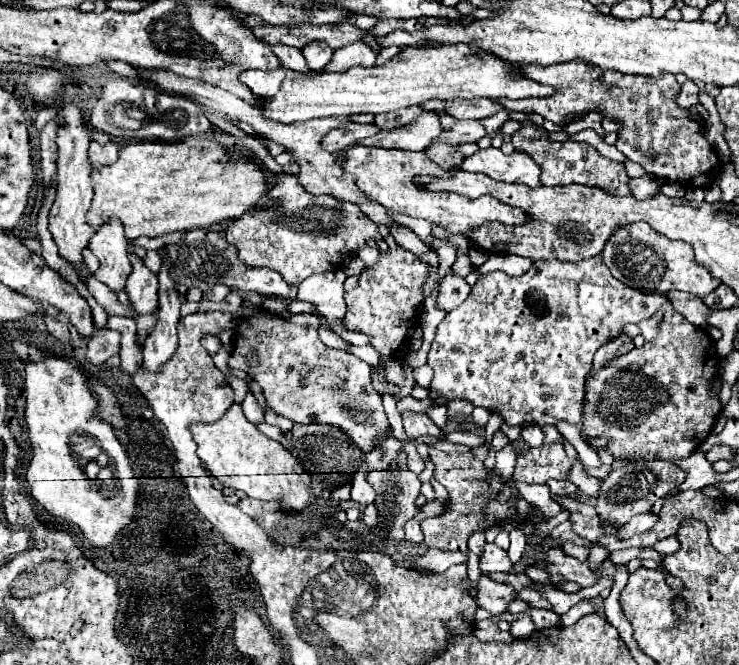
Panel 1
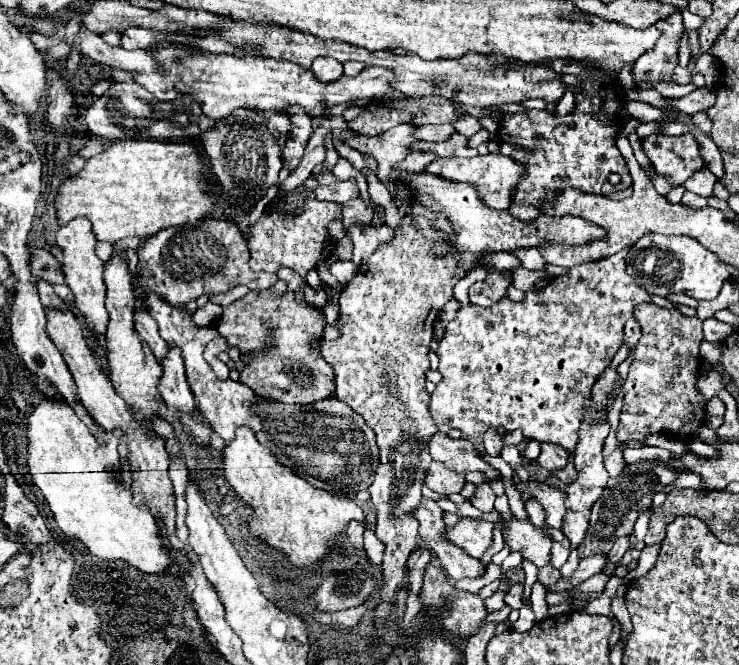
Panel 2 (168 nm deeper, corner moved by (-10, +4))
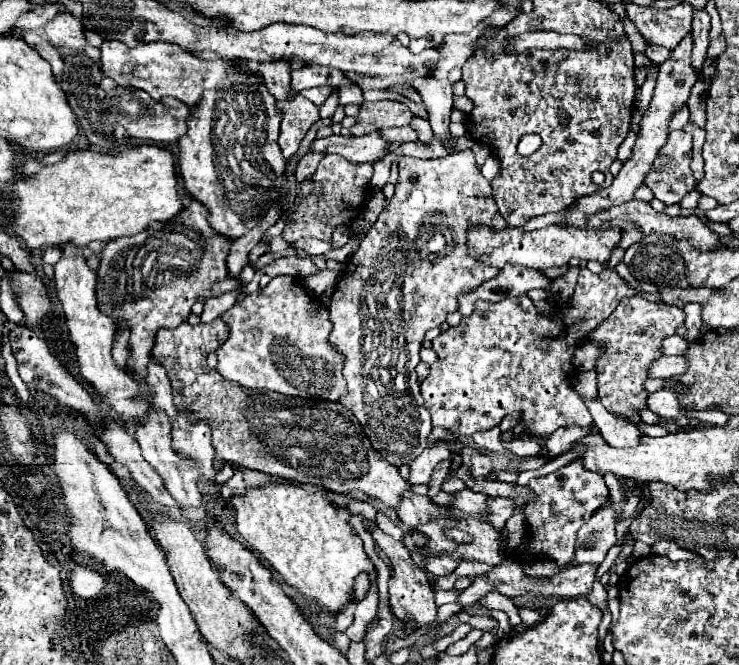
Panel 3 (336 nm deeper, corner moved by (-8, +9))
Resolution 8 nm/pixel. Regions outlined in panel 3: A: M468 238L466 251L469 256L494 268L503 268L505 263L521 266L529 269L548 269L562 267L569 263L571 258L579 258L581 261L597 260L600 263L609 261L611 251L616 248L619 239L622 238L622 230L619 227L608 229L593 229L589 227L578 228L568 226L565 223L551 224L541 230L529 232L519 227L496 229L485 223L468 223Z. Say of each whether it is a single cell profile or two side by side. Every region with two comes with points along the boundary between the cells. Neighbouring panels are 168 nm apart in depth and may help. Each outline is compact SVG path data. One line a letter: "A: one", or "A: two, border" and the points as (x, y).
A: one

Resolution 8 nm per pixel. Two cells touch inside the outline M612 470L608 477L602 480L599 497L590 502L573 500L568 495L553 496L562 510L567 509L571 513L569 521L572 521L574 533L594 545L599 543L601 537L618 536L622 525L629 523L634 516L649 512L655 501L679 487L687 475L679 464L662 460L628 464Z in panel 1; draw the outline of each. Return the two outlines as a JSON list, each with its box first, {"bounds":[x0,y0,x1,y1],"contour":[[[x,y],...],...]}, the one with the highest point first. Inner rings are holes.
[{"bounds":[592,460,687,526],"contour":[[[662,460],[628,464],[612,470],[608,477],[602,480],[601,494],[592,501],[602,520],[616,522],[621,526],[629,523],[634,516],[649,512],[655,501],[679,487],[687,475],[679,464]]]},{"bounds":[553,495,622,545],"contour":[[[568,495],[553,496],[553,499],[558,501],[562,510],[567,509],[571,513],[569,521],[572,521],[574,533],[594,545],[599,543],[601,537],[618,536],[620,533],[622,526],[616,522],[602,520],[597,509],[594,509],[593,501],[573,500]]]}]

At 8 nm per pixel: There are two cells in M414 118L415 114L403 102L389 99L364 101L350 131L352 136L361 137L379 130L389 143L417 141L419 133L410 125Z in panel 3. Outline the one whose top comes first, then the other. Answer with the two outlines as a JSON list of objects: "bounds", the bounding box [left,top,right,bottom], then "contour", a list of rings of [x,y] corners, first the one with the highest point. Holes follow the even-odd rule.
[{"bounds":[350,99,415,137],"contour":[[[389,99],[364,101],[350,131],[352,136],[361,137],[376,130],[410,125],[414,118],[415,114],[403,102]]]},{"bounds":[380,125,419,143],"contour":[[[411,125],[390,127],[384,130],[380,130],[380,132],[381,136],[384,136],[384,140],[388,140],[389,143],[417,141],[419,138],[418,131],[415,131]]]}]

